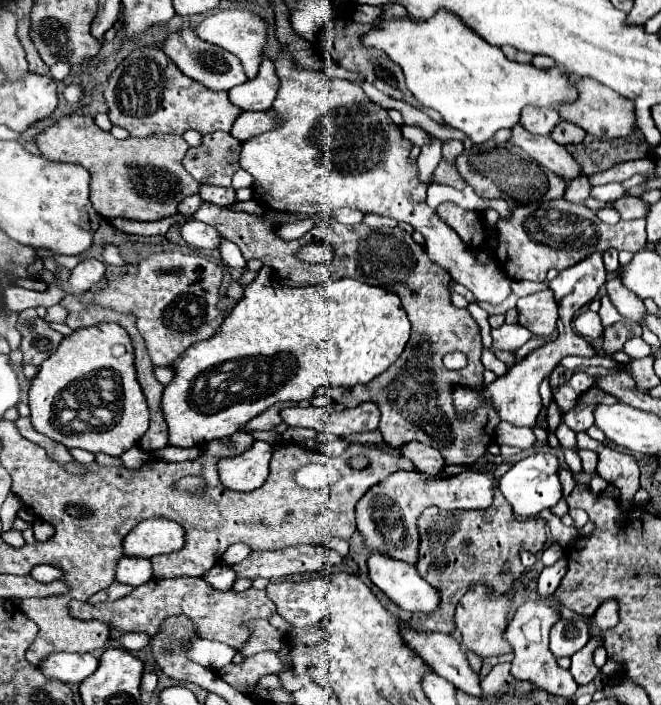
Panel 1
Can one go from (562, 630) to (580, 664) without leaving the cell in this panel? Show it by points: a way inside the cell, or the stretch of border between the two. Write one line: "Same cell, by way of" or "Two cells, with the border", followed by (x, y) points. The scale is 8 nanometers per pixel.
Two cells, with the border (571, 657), (575, 653), (577, 653), (579, 649), (585, 647), (585, 645), (590, 641), (590, 638)

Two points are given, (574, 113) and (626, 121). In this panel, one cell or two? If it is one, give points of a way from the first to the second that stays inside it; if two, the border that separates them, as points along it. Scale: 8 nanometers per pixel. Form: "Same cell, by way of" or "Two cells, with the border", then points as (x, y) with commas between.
Same cell, by way of (585, 109)

